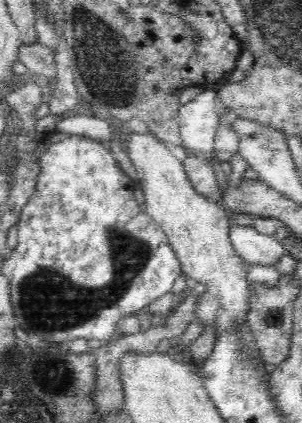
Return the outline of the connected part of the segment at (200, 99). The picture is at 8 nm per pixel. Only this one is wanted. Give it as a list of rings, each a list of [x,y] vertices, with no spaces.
[[[204,90],[193,100],[179,107],[178,132],[186,152],[211,154],[219,127],[219,105],[216,91]]]

